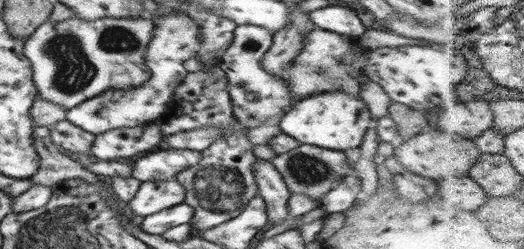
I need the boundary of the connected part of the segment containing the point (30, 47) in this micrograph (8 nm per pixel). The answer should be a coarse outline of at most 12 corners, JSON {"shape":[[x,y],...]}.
{"shape":[[148,16],[42,22],[37,97],[71,109],[143,85]]}

